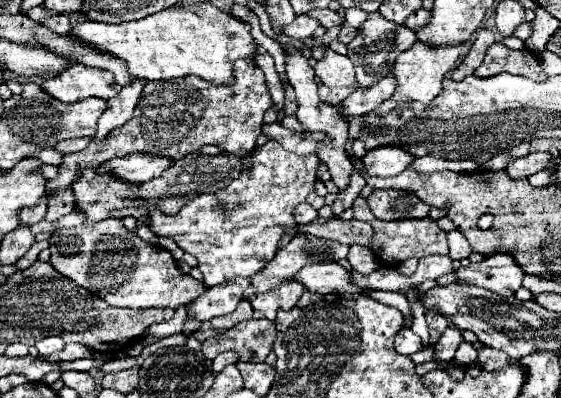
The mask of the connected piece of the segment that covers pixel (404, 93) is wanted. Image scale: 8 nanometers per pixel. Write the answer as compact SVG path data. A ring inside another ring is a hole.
M417 39L413 47L405 49L403 53L399 53L399 57L397 57L397 61L393 65L393 73L395 73L395 79L397 79L397 89L383 105L379 105L377 115L385 115L385 113L393 111L395 107L399 107L403 103L409 103L409 101L431 103L439 95L439 91L441 91L443 77L459 63L463 47L465 47L465 43L435 47L435 45L427 45L427 43Z

